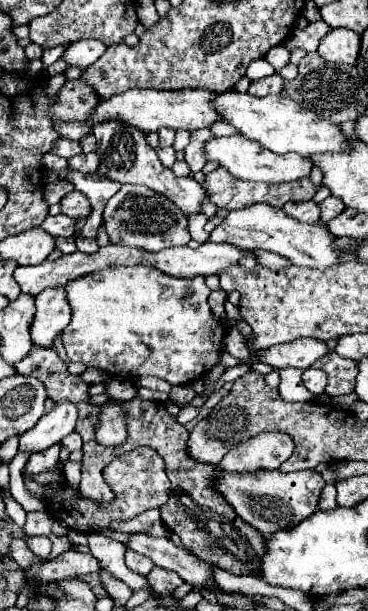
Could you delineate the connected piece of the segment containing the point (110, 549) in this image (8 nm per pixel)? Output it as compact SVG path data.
M90 534L88 540L90 540L88 548L98 558L100 568L108 570L118 580L126 582L132 592L148 586L148 580L144 576L138 576L136 572L128 570L128 566L124 564L124 552L126 552L126 546L124 544L112 540L108 536L98 536L98 534Z

